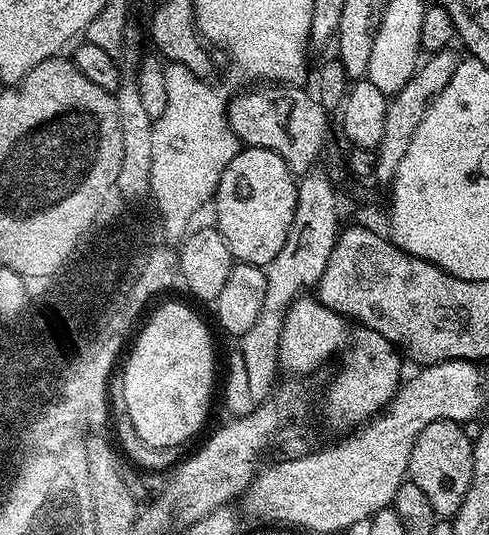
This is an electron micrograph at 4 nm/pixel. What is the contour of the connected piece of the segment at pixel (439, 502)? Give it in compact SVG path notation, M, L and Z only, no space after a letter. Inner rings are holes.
M452 420L433 422L429 426L425 426L425 430L421 430L421 434L417 434L417 442L413 442L413 450L409 454L407 476L425 493L425 498L429 498L429 506L433 506L436 517L439 518L456 516L461 510L461 502L465 502L465 494L469 490L473 478L473 440L463 431L465 431L464 425L454 424Z

